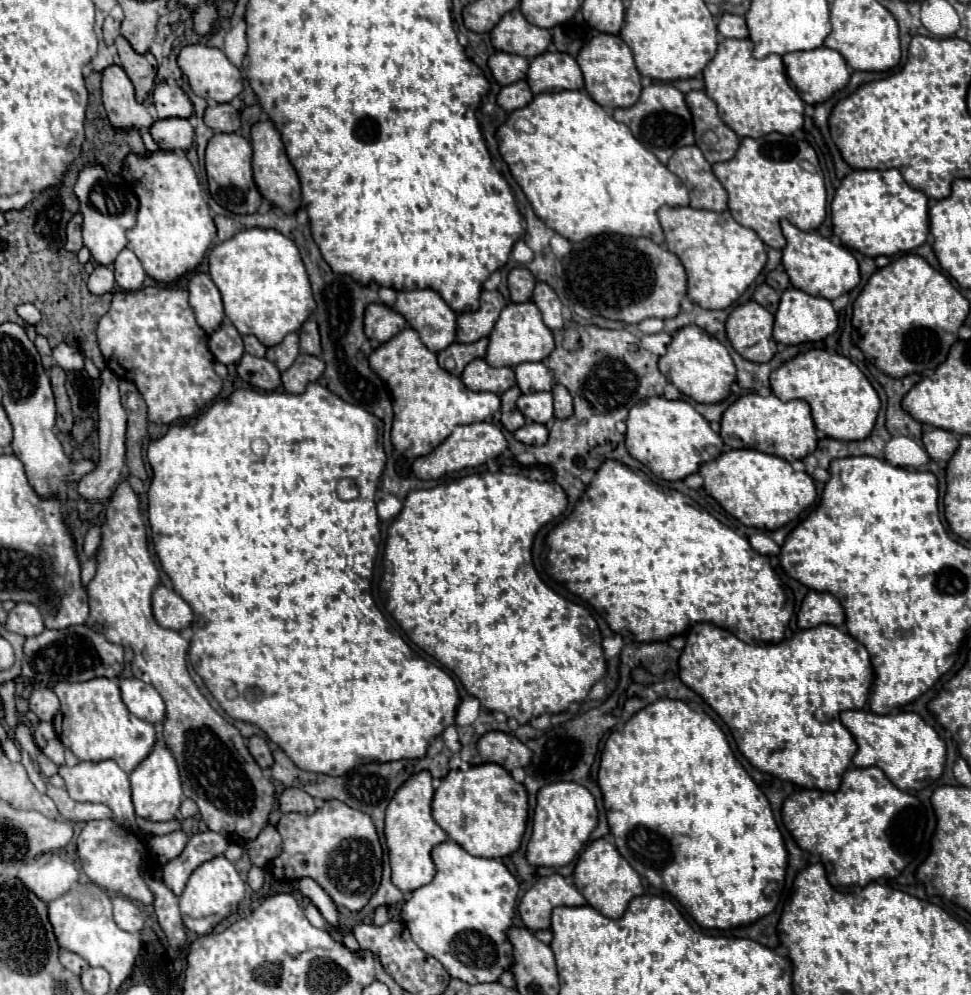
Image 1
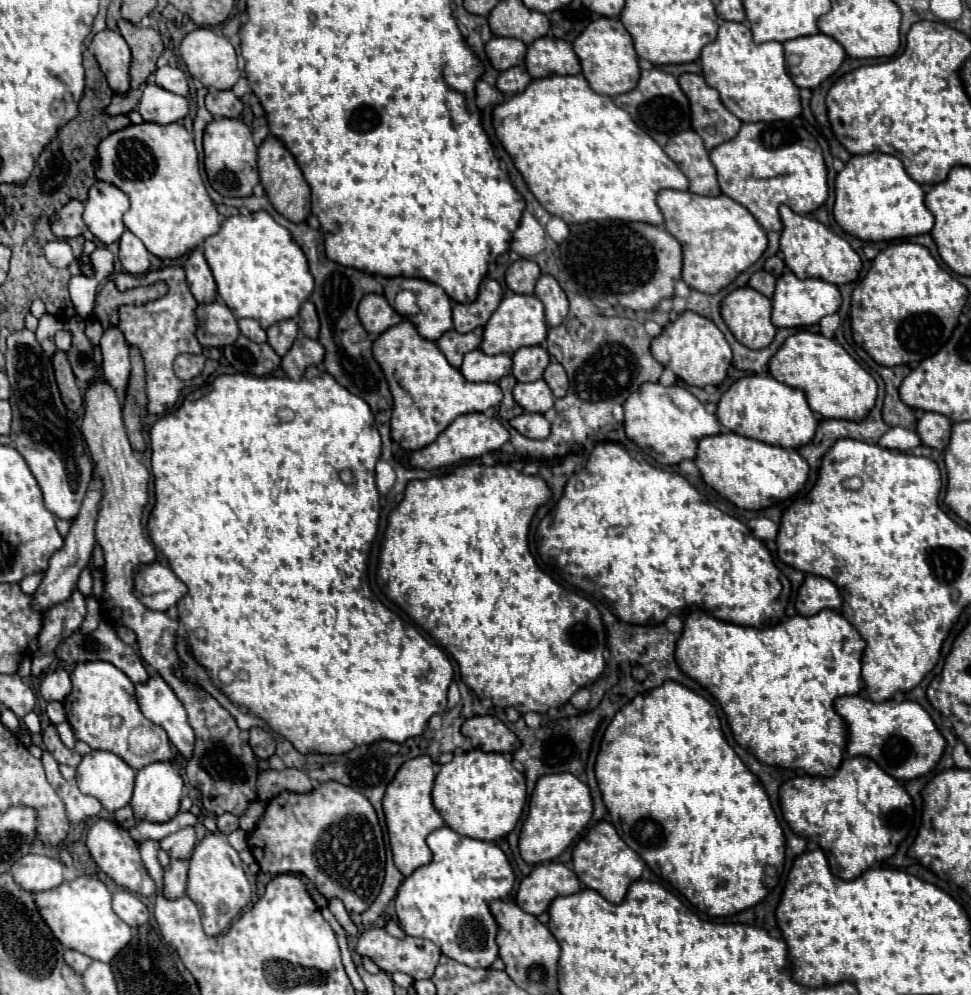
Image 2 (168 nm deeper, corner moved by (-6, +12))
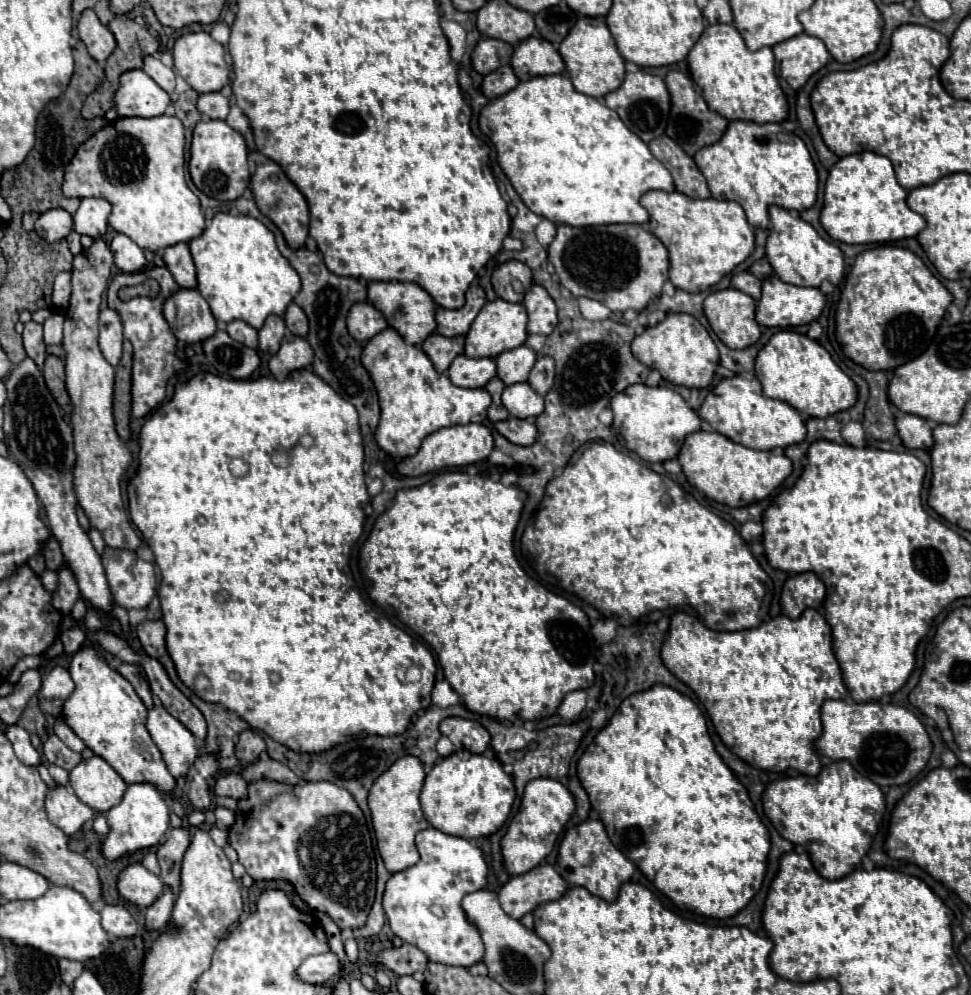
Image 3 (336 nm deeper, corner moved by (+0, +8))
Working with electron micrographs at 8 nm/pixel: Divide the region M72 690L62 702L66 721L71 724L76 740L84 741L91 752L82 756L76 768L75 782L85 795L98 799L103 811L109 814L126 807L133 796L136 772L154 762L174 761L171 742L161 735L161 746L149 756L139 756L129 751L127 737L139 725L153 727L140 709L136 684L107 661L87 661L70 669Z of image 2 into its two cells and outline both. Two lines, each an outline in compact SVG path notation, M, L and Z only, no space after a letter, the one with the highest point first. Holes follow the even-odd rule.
M87 661L73 665L70 669L72 690L62 702L66 721L71 724L76 740L84 741L91 750L105 750L122 757L135 771L154 762L174 761L174 752L171 751L171 742L161 735L161 746L155 753L149 756L139 756L129 751L127 737L132 729L139 725L153 727L153 723L146 719L140 709L138 696L136 695L136 684L107 661Z
M92 750L89 754L82 756L79 766L76 768L75 782L78 789L85 795L98 799L103 811L109 814L126 807L133 796L136 771L132 769L122 757L105 750Z

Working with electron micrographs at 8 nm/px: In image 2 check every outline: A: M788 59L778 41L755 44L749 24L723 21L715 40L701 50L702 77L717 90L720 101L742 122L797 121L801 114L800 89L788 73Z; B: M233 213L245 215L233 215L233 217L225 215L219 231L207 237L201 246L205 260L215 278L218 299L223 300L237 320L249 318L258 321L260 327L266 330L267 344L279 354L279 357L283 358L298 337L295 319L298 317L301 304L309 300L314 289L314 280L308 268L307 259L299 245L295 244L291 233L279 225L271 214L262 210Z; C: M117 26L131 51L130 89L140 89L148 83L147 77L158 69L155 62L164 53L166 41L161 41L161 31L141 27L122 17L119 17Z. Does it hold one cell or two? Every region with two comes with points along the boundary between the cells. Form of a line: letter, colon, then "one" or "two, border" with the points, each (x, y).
A: one
B: two, border (294, 319), (278, 320), (266, 330)
C: one

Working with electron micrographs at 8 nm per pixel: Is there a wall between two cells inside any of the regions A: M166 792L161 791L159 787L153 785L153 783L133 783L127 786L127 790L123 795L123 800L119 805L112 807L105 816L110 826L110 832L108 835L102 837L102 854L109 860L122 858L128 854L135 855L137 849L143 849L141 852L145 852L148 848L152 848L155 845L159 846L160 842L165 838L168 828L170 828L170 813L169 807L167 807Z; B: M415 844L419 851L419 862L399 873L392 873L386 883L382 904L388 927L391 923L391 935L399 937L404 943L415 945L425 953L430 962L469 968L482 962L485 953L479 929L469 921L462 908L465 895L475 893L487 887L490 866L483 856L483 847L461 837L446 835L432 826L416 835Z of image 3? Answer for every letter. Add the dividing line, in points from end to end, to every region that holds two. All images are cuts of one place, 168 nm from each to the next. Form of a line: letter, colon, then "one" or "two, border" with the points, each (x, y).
A: one
B: one

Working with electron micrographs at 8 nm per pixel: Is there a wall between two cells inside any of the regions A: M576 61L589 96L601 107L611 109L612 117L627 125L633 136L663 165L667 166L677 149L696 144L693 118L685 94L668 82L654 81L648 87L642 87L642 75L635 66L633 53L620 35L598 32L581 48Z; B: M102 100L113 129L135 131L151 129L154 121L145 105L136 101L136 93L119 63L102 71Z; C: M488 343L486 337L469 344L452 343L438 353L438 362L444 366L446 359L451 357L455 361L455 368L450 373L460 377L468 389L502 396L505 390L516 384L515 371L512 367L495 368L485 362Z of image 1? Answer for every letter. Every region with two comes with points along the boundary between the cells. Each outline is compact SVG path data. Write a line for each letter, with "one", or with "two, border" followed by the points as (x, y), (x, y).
A: two, border (644, 88), (633, 104), (628, 107), (617, 107), (612, 111)
B: one
C: two, border (484, 358), (477, 357), (471, 360), (464, 367), (460, 376)

